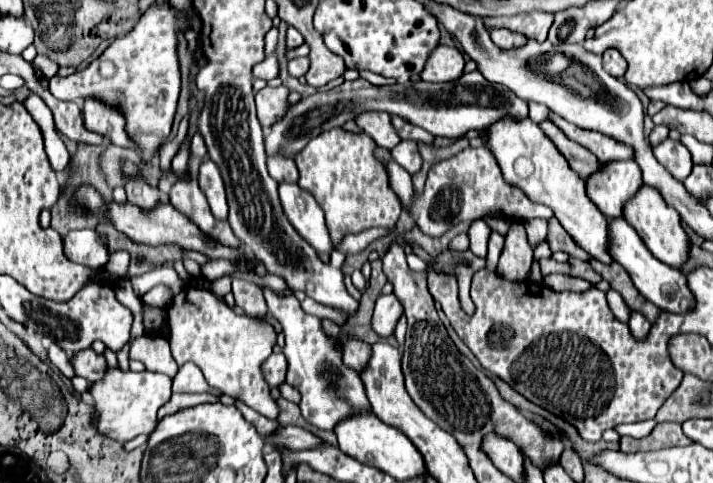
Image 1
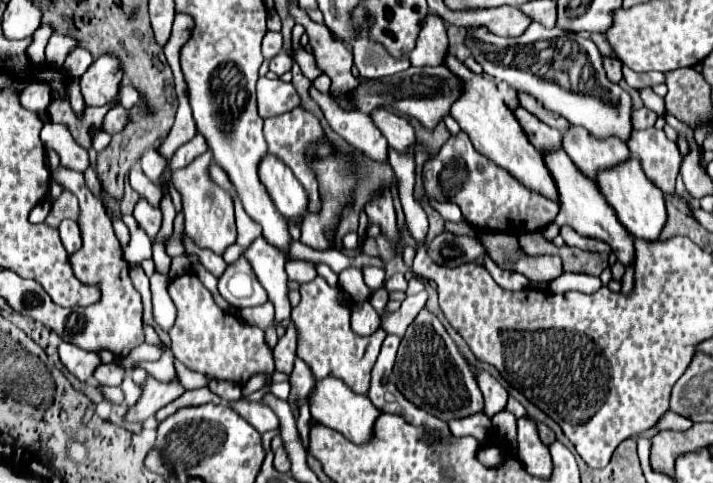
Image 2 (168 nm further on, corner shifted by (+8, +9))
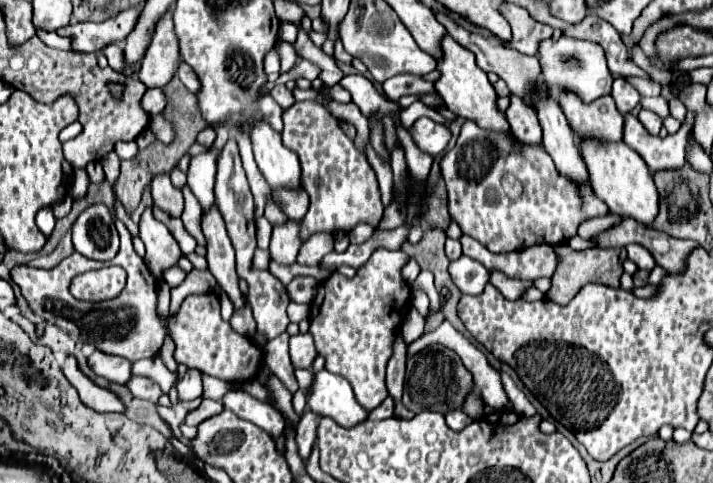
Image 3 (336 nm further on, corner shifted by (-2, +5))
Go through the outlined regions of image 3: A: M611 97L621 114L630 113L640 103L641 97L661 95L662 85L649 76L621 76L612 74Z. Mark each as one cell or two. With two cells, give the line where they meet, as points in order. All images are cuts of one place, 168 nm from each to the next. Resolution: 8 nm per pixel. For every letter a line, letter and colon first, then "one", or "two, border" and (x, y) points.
A: two, border (614, 79), (616, 77), (625, 79), (641, 96)

